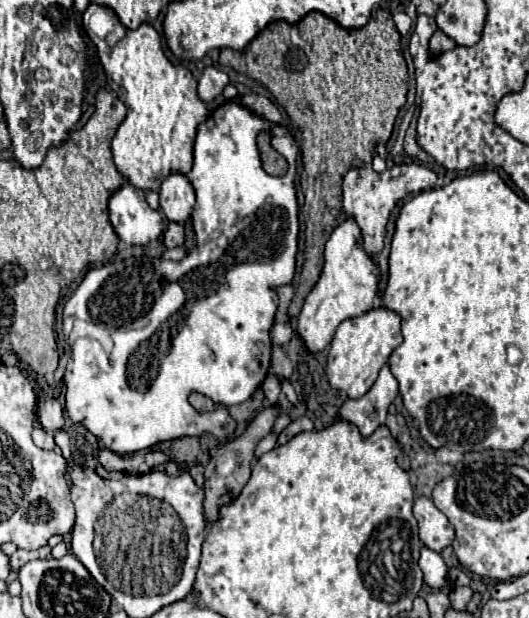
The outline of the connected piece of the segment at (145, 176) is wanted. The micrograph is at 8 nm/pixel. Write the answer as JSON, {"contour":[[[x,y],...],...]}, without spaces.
{"contour":[[[141,24],[137,30],[119,28],[117,38],[119,38],[117,42],[113,42],[111,46],[105,46],[105,48],[109,48],[109,52],[105,54],[107,60],[103,60],[103,68],[105,68],[105,74],[107,74],[107,82],[109,82],[109,86],[111,86],[113,92],[119,96],[119,100],[123,100],[123,104],[127,106],[127,118],[121,122],[121,126],[119,126],[119,130],[117,130],[113,142],[111,142],[113,160],[115,160],[117,170],[119,170],[125,178],[129,178],[129,182],[135,184],[137,188],[141,188],[141,190],[159,190],[161,180],[163,180],[165,176],[169,176],[171,172],[185,172],[185,174],[187,174],[187,172],[191,170],[191,164],[193,164],[193,144],[195,144],[197,128],[199,128],[199,124],[203,124],[203,120],[207,120],[209,110],[207,110],[207,106],[205,106],[205,104],[199,100],[199,96],[197,96],[197,80],[193,78],[193,74],[191,74],[185,66],[175,66],[175,64],[171,64],[169,58],[163,54],[163,48],[161,48],[161,36],[159,36],[159,32],[157,32],[153,26],[149,26],[149,24]]]}

